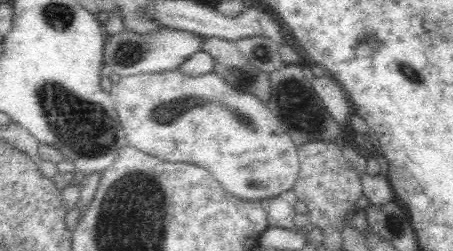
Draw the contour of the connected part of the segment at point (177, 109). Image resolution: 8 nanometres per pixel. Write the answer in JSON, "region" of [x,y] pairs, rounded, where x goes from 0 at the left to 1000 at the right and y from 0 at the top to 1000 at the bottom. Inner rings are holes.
{"region":[[[366,279],[353,291],[291,295],[289,303],[267,307],[249,351],[241,359],[260,470],[274,506],[276,550],[283,582],[309,598],[313,610],[349,622],[362,645],[415,645],[446,669],[459,685],[488,733],[488,745],[512,781],[534,797],[556,805],[576,801],[581,789],[603,785],[629,757],[640,757],[658,717],[662,693],[664,645],[658,618],[658,594],[642,558],[638,530],[623,522],[609,494],[607,454],[581,410],[565,378],[547,371],[534,355],[514,343],[494,295],[464,287],[446,303],[415,299],[400,279]]]}

